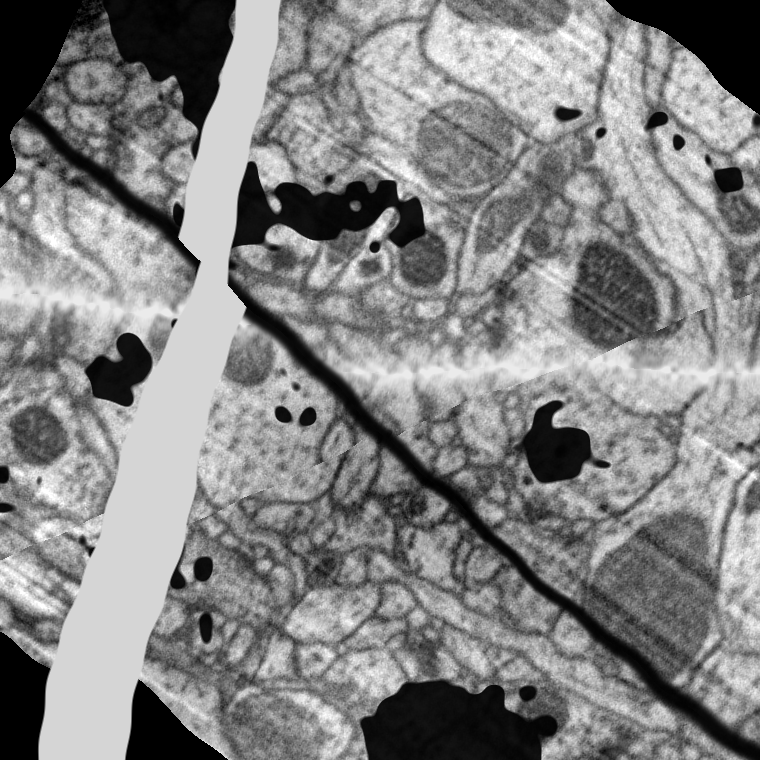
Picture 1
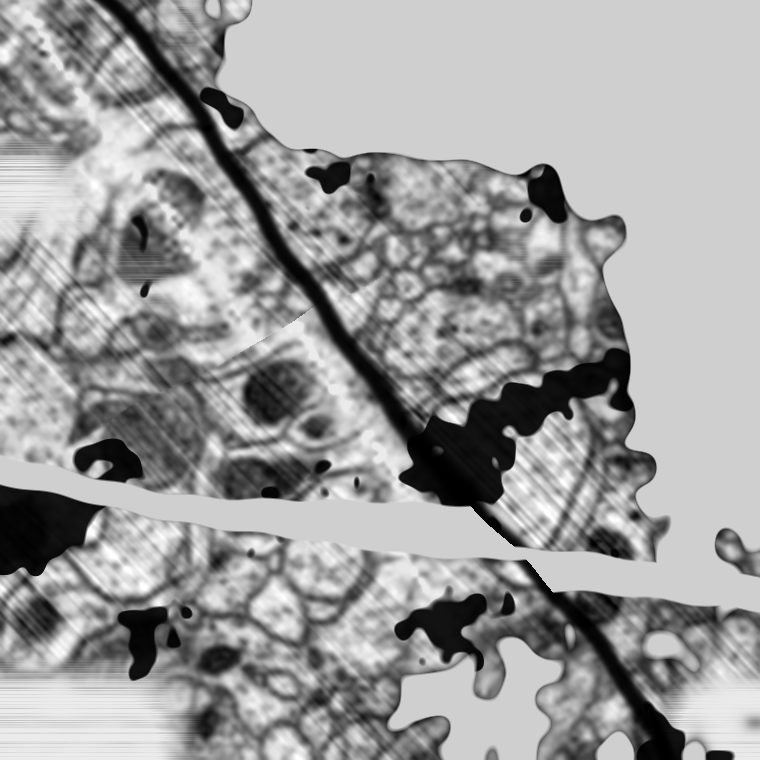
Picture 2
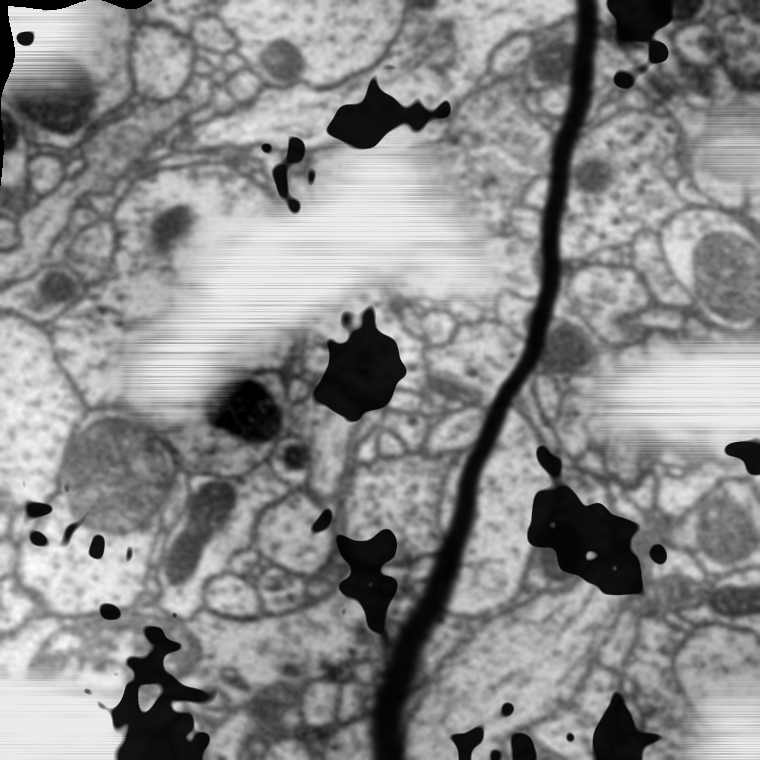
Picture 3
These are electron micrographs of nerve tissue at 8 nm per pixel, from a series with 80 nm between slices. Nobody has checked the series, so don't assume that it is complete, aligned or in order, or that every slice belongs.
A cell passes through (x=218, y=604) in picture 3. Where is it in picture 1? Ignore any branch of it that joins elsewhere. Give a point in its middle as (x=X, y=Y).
(x=265, y=168)

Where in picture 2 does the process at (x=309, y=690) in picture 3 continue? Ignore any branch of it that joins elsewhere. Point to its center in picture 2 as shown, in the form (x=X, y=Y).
(x=317, y=724)

